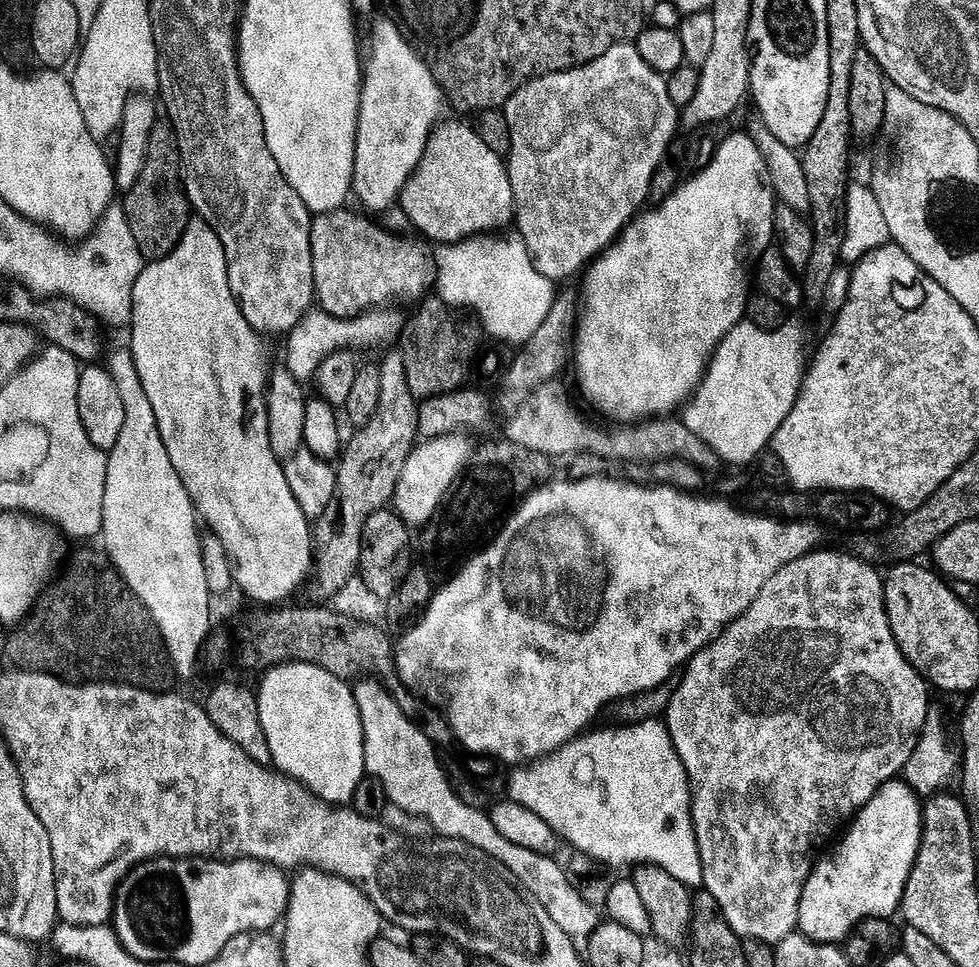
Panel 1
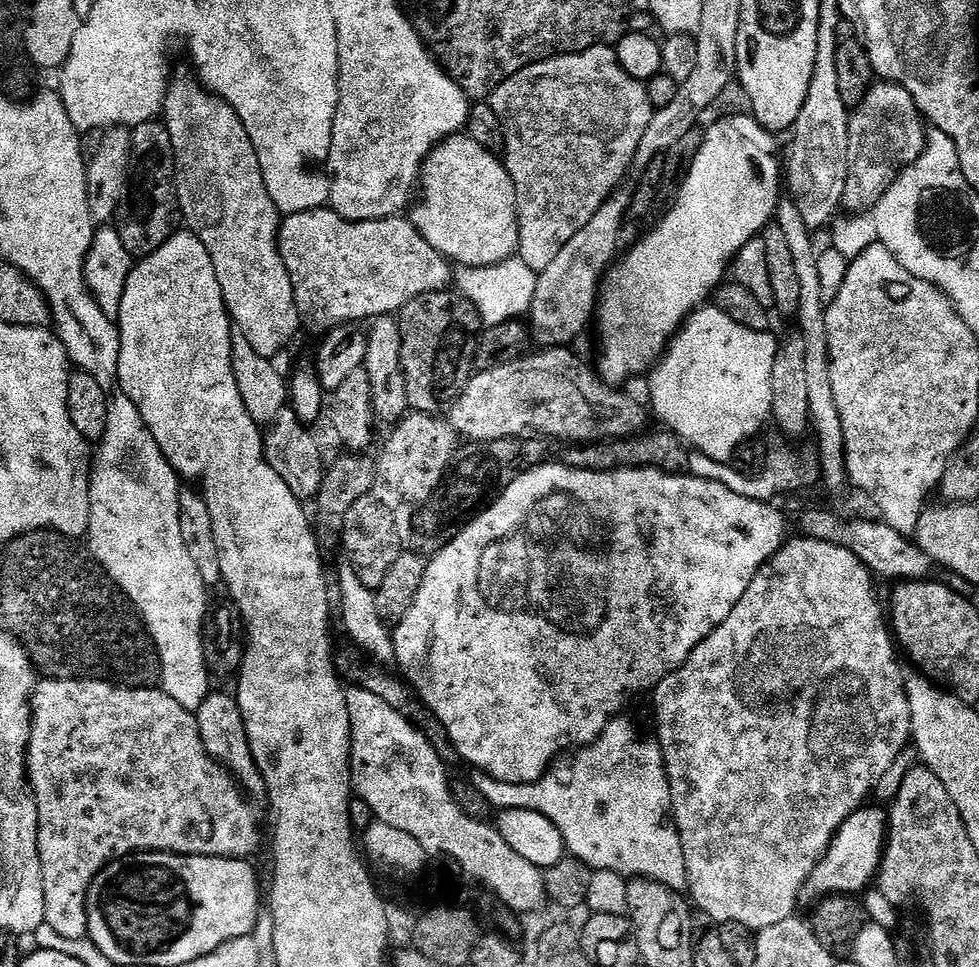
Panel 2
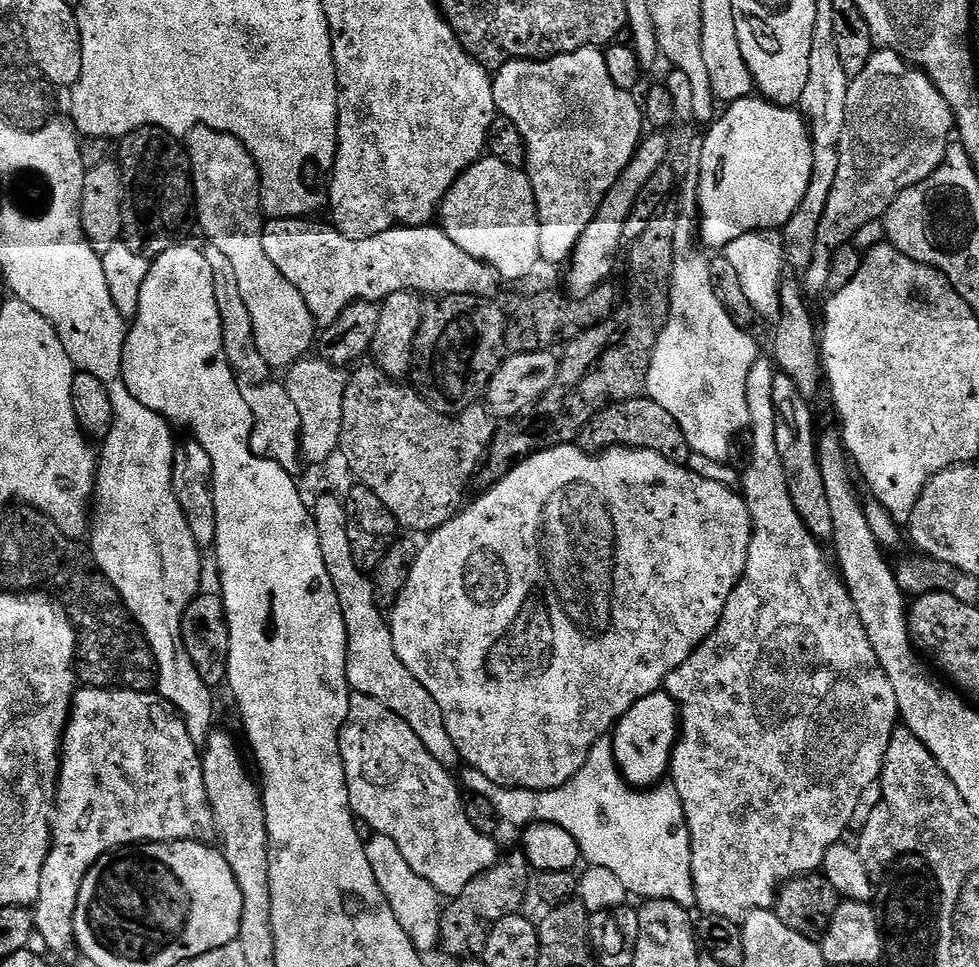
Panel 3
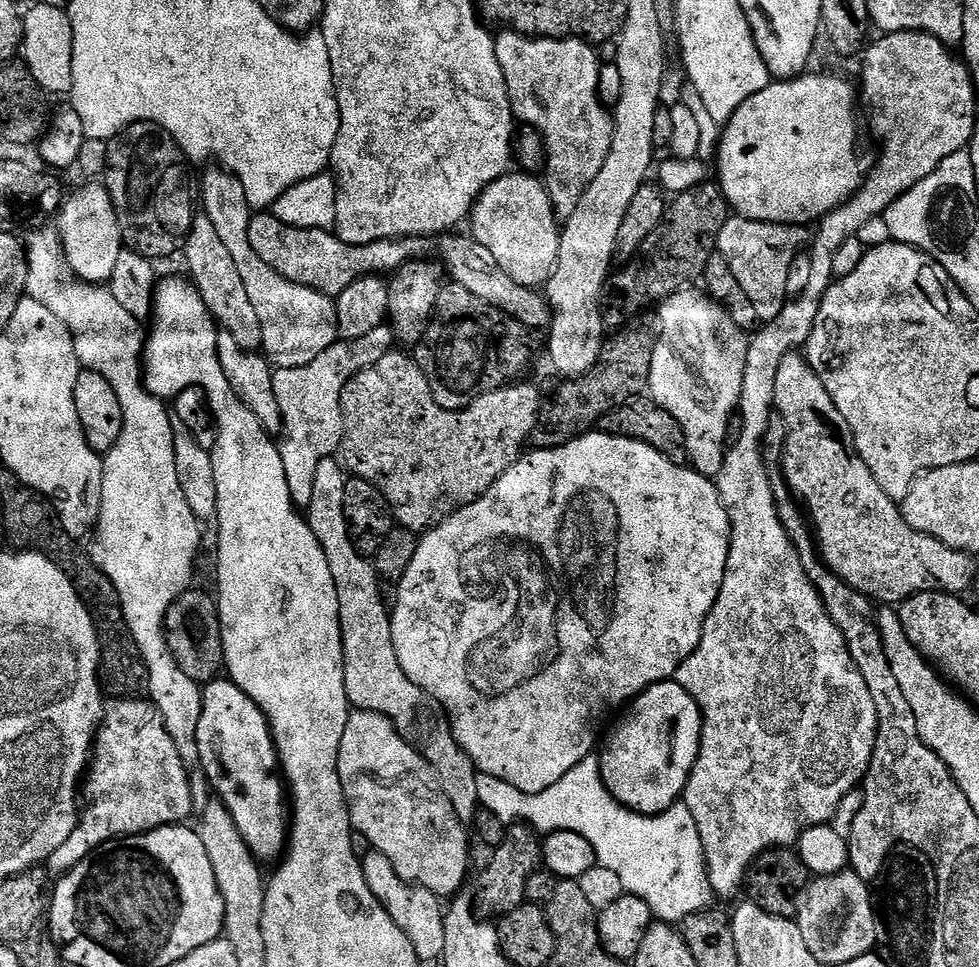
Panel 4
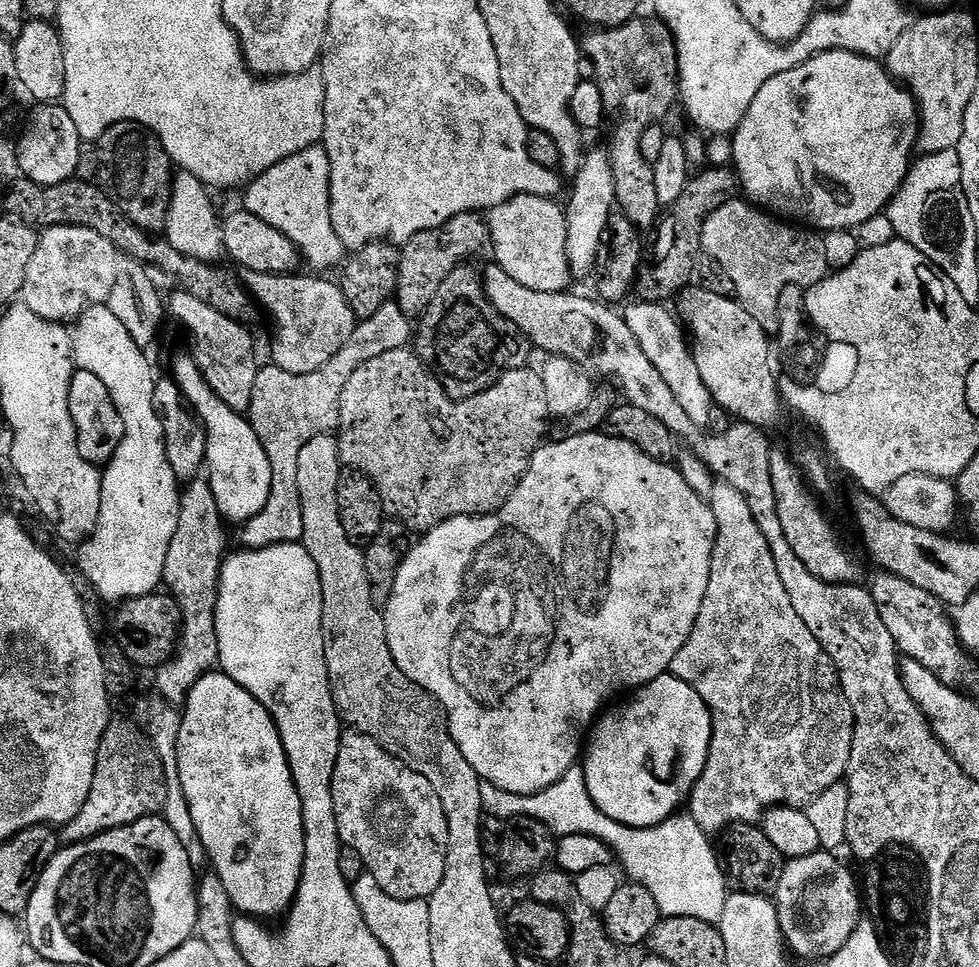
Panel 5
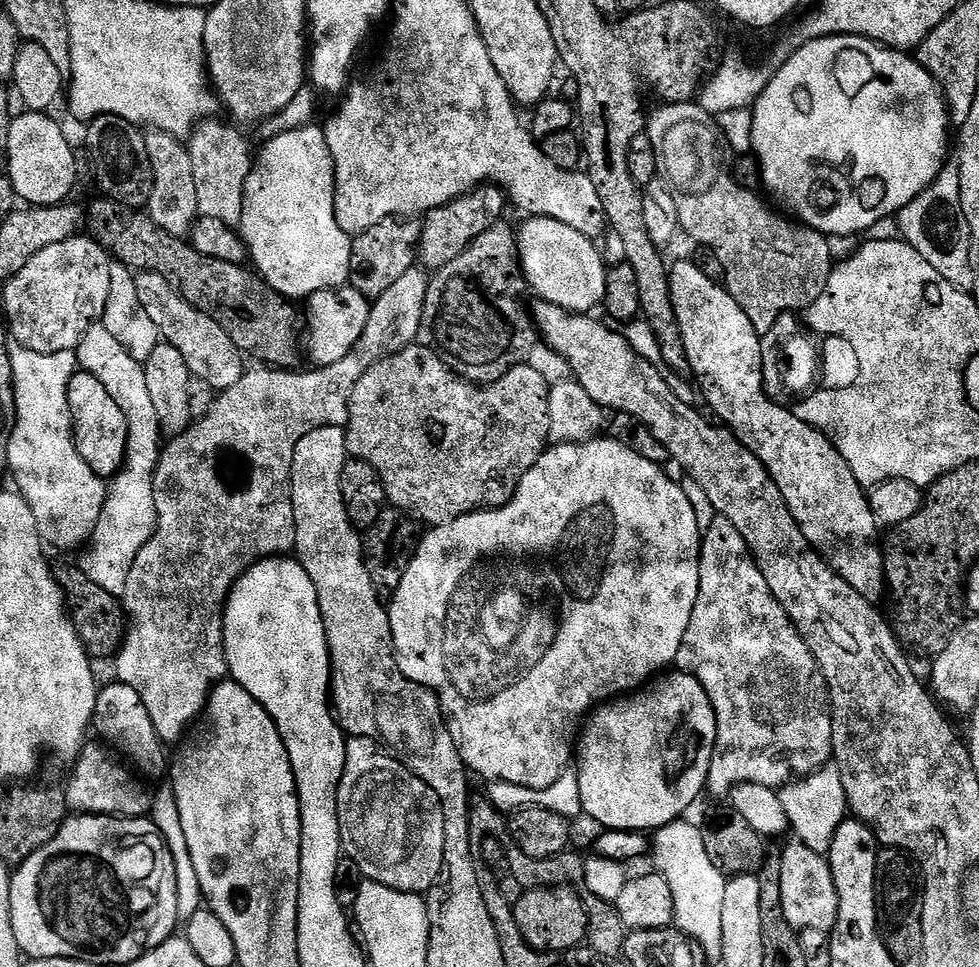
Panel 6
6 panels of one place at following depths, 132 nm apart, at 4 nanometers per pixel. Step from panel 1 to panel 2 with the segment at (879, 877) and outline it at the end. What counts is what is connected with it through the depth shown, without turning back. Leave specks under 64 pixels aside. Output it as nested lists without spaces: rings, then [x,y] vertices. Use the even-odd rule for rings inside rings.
[[[865,806],[846,820],[838,834],[832,840],[828,852],[814,866],[814,874],[804,887],[805,901],[819,902],[825,896],[841,894],[860,894],[877,879],[880,863],[884,861],[884,849],[888,842],[888,818],[885,809]]]

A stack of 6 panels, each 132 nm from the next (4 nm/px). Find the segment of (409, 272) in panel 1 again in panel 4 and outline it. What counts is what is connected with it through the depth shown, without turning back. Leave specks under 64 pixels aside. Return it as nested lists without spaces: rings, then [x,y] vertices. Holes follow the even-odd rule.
[[[271,214],[253,215],[248,223],[248,237],[250,246],[254,246],[254,254],[266,262],[278,274],[282,274],[290,282],[312,288],[324,296],[337,297],[354,282],[358,282],[364,276],[383,277],[385,274],[395,274],[403,264],[409,264],[412,260],[422,260],[431,257],[433,241],[426,236],[405,236],[395,240],[379,240],[369,244],[347,244],[342,242],[339,236],[322,228],[295,228],[284,224],[277,216]],[[444,234],[435,241],[435,243],[437,242],[436,252],[440,255],[439,263],[446,269],[447,275],[448,272],[452,275],[449,276],[451,283],[470,290],[470,294],[482,298],[482,302],[510,314],[530,330],[549,327],[553,309],[548,307],[543,291],[527,288],[514,282],[514,278],[510,278],[510,274],[506,274],[506,270],[502,270],[502,266],[498,266],[498,258],[494,258],[494,254],[490,254],[490,250],[486,250],[486,246],[482,246],[482,242],[473,240],[471,235],[452,235],[456,234]]]

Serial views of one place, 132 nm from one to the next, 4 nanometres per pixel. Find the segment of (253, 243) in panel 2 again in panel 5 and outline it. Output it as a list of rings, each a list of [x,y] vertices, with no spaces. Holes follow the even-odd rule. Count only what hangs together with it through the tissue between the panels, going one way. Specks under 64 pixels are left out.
[[[244,272],[242,283],[252,294],[253,300],[261,309],[264,308],[272,315],[276,323],[276,337],[272,340],[271,363],[277,368],[286,370],[290,374],[310,374],[338,350],[350,338],[355,330],[358,318],[346,302],[343,290],[339,283],[328,280],[319,280],[319,275],[300,276],[301,274],[262,274],[261,272]]]

